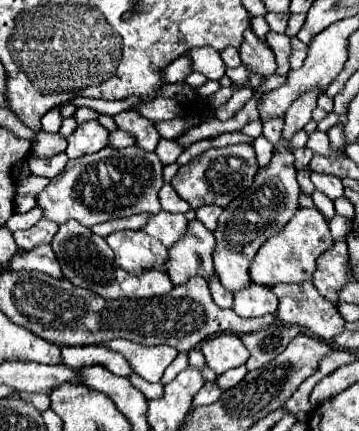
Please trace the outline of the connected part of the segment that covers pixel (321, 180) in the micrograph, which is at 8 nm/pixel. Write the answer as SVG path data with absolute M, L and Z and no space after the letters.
M311 173L311 181L329 199L335 201L335 199L343 197L343 183L337 177L333 177L333 175L321 175L321 173Z

